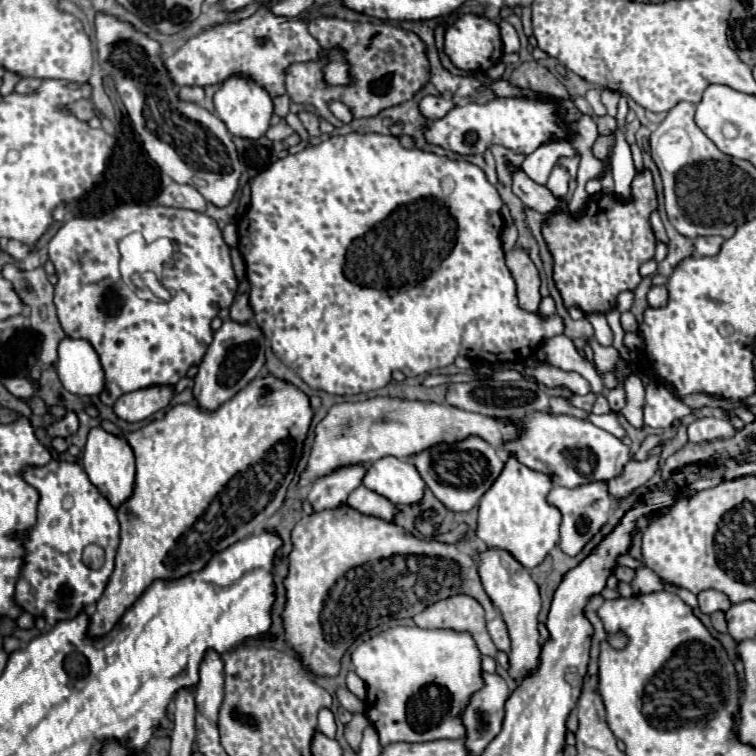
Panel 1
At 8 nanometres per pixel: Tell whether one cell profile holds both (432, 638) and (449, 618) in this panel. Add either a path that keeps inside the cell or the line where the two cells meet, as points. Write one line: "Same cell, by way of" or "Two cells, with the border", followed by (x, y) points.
Two cells, with the border (412, 624), (421, 629), (448, 629), (467, 632), (476, 641), (482, 655)

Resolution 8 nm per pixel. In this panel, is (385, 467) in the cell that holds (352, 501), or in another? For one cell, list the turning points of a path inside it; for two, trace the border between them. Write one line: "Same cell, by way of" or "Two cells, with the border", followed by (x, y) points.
Two cells, with the border (362, 484), (367, 489), (390, 499), (397, 506)

